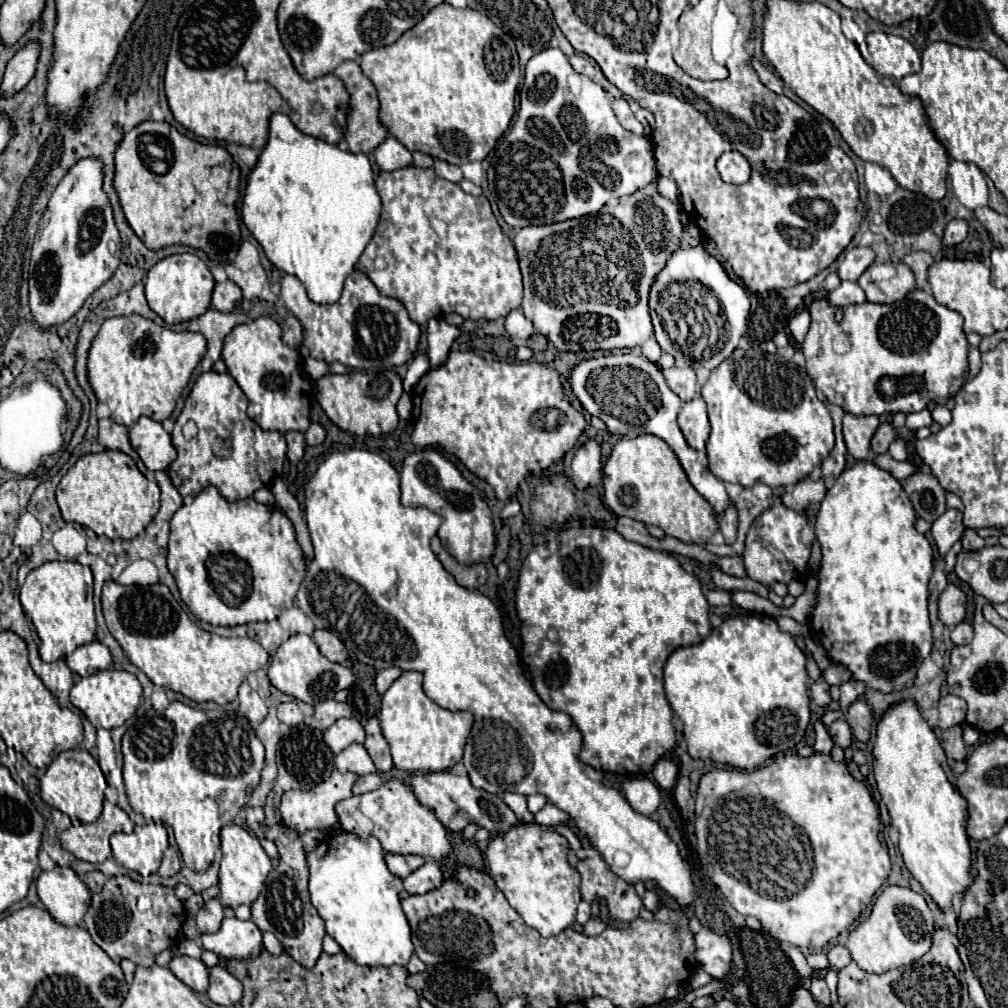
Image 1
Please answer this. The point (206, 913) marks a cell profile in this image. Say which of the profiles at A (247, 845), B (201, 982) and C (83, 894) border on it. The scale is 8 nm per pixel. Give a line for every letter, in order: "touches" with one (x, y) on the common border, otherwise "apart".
A: touches (221, 905)
B: apart
C: apart

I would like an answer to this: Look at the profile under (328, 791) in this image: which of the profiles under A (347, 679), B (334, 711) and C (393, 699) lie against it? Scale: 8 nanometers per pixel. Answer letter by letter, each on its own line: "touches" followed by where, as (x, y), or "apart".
A: apart
B: apart
C: apart

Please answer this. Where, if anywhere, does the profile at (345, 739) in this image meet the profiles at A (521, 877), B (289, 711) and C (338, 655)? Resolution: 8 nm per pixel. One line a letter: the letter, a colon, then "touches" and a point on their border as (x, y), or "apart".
A: apart
B: apart
C: apart

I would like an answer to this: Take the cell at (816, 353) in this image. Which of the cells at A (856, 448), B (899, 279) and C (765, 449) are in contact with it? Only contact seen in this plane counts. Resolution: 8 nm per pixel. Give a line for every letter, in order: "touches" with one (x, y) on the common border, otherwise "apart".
A: touches (862, 415)
B: touches (893, 301)
C: touches (812, 381)

